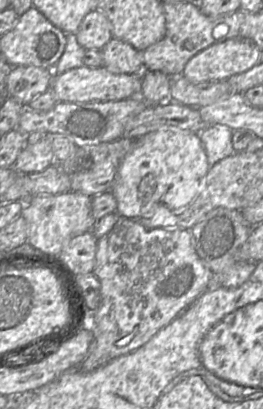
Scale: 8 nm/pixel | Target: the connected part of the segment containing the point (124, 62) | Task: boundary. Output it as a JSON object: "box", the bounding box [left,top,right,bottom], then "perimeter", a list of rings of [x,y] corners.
{"box":[103,38,143,74],"perimeter":[[[112,38],[103,48],[103,67],[114,74],[140,74],[143,71],[141,52],[130,44]]]}

